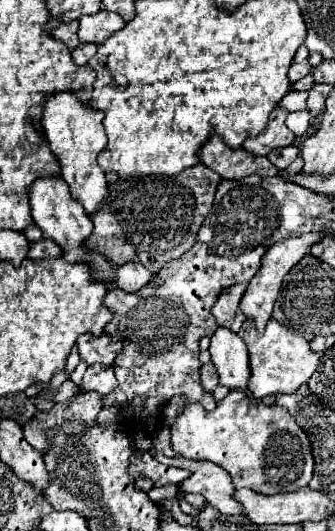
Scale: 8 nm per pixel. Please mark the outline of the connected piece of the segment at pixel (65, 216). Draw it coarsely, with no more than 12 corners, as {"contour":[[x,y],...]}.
{"contour":[[61,176],[29,188],[31,216],[93,278],[113,280],[113,266],[83,246],[93,222]]}

